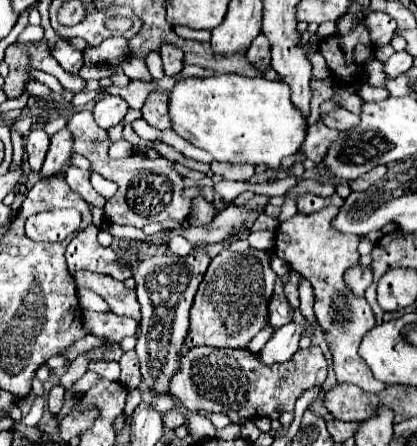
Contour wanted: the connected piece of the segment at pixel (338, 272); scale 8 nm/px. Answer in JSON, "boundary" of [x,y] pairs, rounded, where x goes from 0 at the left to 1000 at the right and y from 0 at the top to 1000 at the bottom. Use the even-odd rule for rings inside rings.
{"boundary":[[[784,462],[751,480],[722,480],[712,475],[688,498],[669,502],[664,516],[664,547],[659,565],[669,578],[679,578],[703,605],[712,605],[722,619],[731,619],[755,659],[755,709],[775,740],[775,753],[794,780],[799,794],[799,825],[813,857],[842,857],[851,865],[866,865],[880,879],[914,879],[923,870],[918,857],[899,852],[885,821],[861,803],[861,771],[871,753],[899,731],[899,709],[890,686],[875,668],[847,664],[847,655],[832,646],[823,614],[861,592],[861,565],[856,547],[861,534],[851,525],[823,525],[794,507],[794,493],[808,484],[813,466]],[[688,511],[703,520],[683,520]],[[712,511],[722,520],[712,520]]]}

